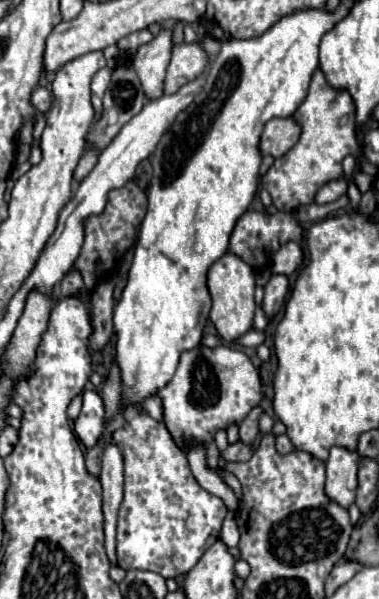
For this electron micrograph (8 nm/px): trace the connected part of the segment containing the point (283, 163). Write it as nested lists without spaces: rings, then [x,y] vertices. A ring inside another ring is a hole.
[[[321,70],[313,74],[309,94],[293,114],[293,120],[297,120],[303,128],[299,142],[287,154],[275,158],[267,174],[261,176],[261,186],[271,194],[273,206],[279,212],[293,212],[299,206],[313,204],[317,190],[341,176],[341,162],[347,154],[363,156],[355,132],[353,100],[349,92],[331,88]]]

